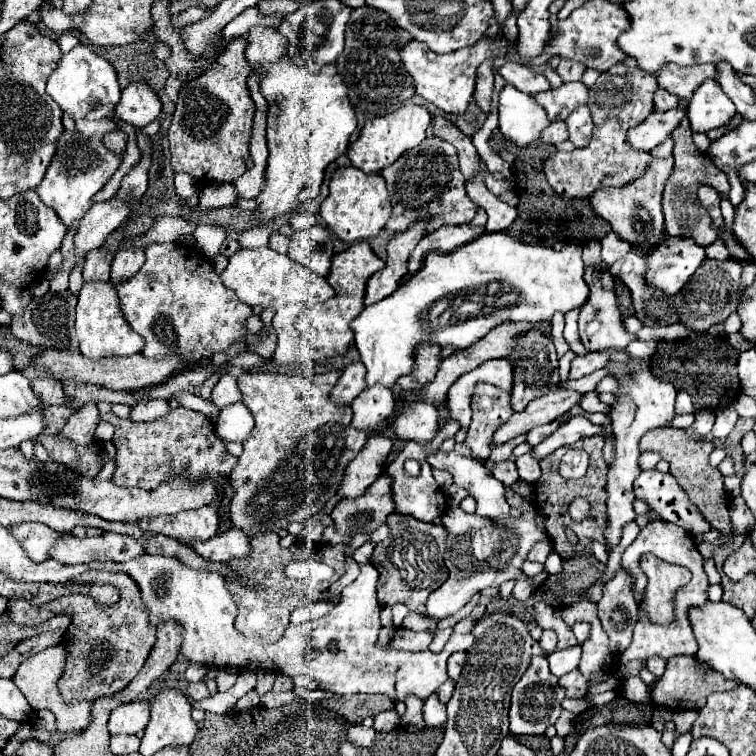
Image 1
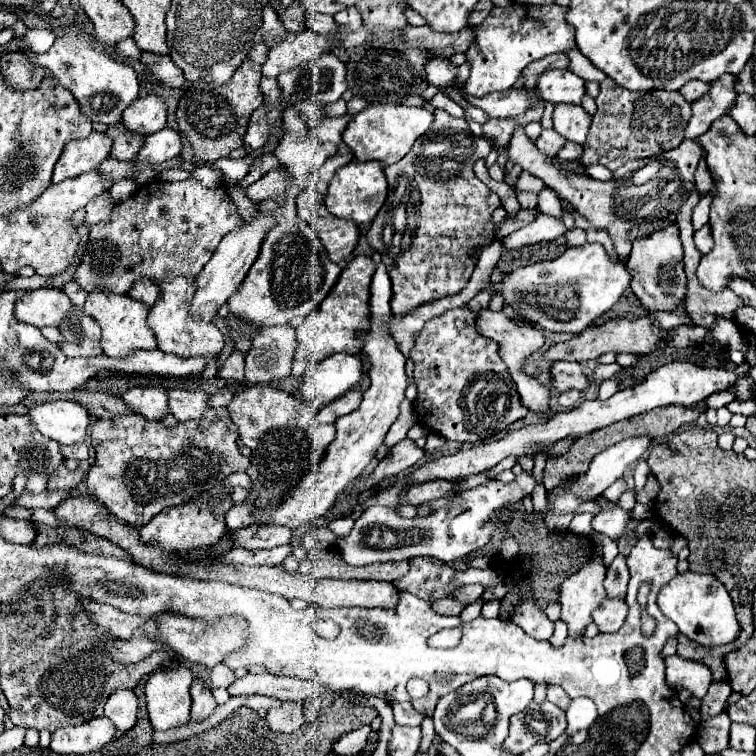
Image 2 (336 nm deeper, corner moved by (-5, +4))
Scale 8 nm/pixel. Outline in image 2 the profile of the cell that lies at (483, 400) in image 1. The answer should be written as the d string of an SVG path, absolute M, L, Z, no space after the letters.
M469 308L445 312L423 326L411 352L419 388L413 404L417 422L461 444L483 442L527 416L527 408L515 392L515 382L499 356L499 344L479 336L475 324L475 314Z

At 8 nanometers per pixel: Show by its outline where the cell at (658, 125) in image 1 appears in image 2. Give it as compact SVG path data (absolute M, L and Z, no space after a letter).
M721 76L711 84L711 90L703 94L699 100L691 104L693 114L685 128L685 138L699 138L709 130L709 126L723 116L735 102L735 88L733 88L733 76Z

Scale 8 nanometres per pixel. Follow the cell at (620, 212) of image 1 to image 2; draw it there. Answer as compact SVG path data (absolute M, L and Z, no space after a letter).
M677 224L635 240L631 256L627 258L627 268L631 268L631 290L647 310L665 312L679 304L685 298L687 280L683 272L683 250Z

